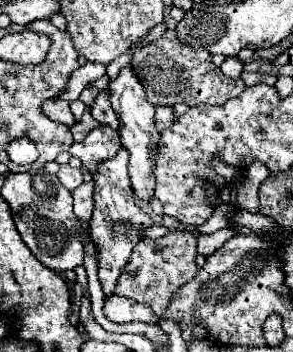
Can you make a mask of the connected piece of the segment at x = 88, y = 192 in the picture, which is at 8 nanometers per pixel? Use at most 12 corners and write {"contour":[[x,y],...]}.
{"contour":[[94,181],[82,183],[74,195],[74,213],[89,222],[94,209]]}

